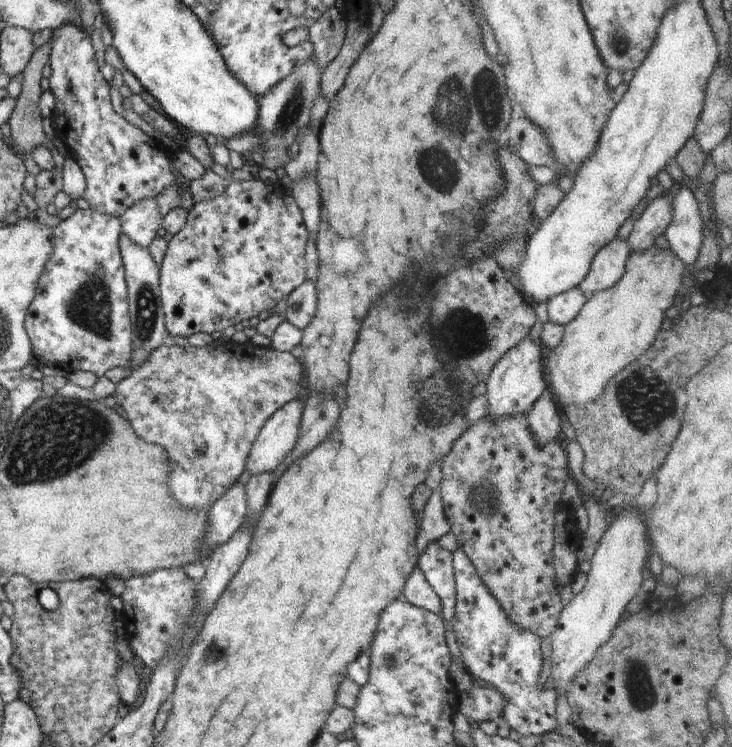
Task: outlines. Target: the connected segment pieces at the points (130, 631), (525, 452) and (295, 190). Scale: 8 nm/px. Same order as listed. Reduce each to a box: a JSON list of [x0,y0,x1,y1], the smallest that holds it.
[[120,569,207,673],[439,414,570,636],[291,176,321,240]]

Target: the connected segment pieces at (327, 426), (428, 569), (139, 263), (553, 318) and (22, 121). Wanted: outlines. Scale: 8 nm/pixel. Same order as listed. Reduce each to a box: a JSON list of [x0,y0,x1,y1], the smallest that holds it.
[[272,392,340,479],[418,541,455,638],[119,234,170,371],[546,287,587,325],[9,39,52,158]]

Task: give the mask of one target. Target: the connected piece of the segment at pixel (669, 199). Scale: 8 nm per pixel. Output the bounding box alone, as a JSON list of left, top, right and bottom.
[627,192,674,252]

